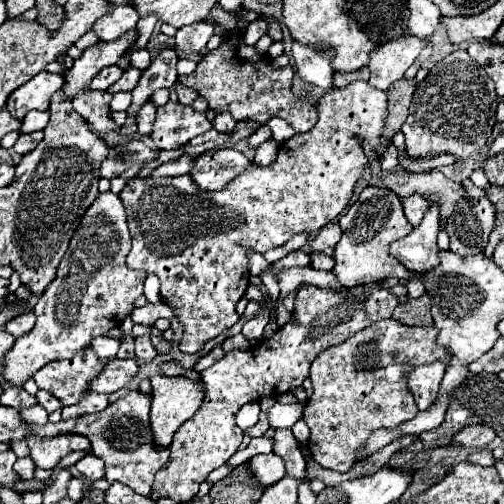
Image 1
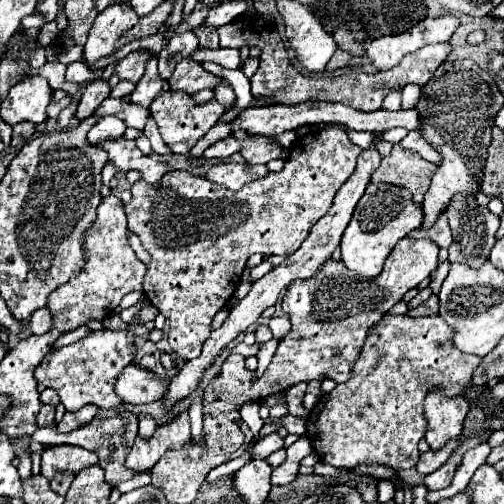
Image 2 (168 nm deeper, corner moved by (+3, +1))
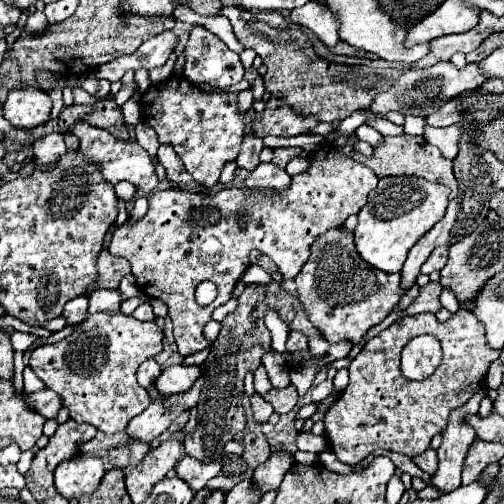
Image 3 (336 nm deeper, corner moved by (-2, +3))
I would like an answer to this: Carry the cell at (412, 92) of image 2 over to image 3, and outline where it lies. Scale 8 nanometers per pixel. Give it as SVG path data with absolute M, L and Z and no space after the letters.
M407 115L403 131L409 135L423 135L425 133L425 119L415 117L415 115Z

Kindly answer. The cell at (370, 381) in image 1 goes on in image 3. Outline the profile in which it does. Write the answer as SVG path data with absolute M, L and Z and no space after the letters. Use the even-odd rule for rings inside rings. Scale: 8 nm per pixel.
M433 313L401 317L381 335L373 337L351 361L351 381L331 411L325 415L325 437L329 441L329 449L335 451L339 461L355 465L375 449L387 449L407 457L423 453L429 447L433 435L445 429L449 413L465 405L469 397L483 387L483 377L501 351L493 351L487 345L481 321L477 321L475 327L475 345L471 345L467 333L455 335L457 325L453 321L455 317L447 323L439 323ZM423 333L431 333L441 341L443 361L429 379L409 381L401 375L399 369L401 349L411 337Z

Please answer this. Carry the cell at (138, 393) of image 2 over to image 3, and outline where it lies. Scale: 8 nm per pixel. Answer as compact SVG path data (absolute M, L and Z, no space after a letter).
M173 365L161 373L161 377L155 381L155 387L163 395L175 395L185 393L193 387L193 383L201 377L199 365Z

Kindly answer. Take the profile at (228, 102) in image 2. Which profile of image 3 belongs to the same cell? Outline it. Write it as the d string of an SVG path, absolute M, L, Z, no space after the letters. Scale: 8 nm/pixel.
M195 27L185 47L183 75L193 83L209 83L211 87L229 87L239 83L245 67L217 35L205 27Z

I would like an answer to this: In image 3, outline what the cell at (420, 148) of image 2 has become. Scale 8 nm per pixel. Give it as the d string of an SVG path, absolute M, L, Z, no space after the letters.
M463 123L445 127L445 129L435 129L435 127L427 127L425 129L425 141L439 147L441 153L447 159L455 159L457 151L459 151L459 141L461 141L461 133L463 133Z

